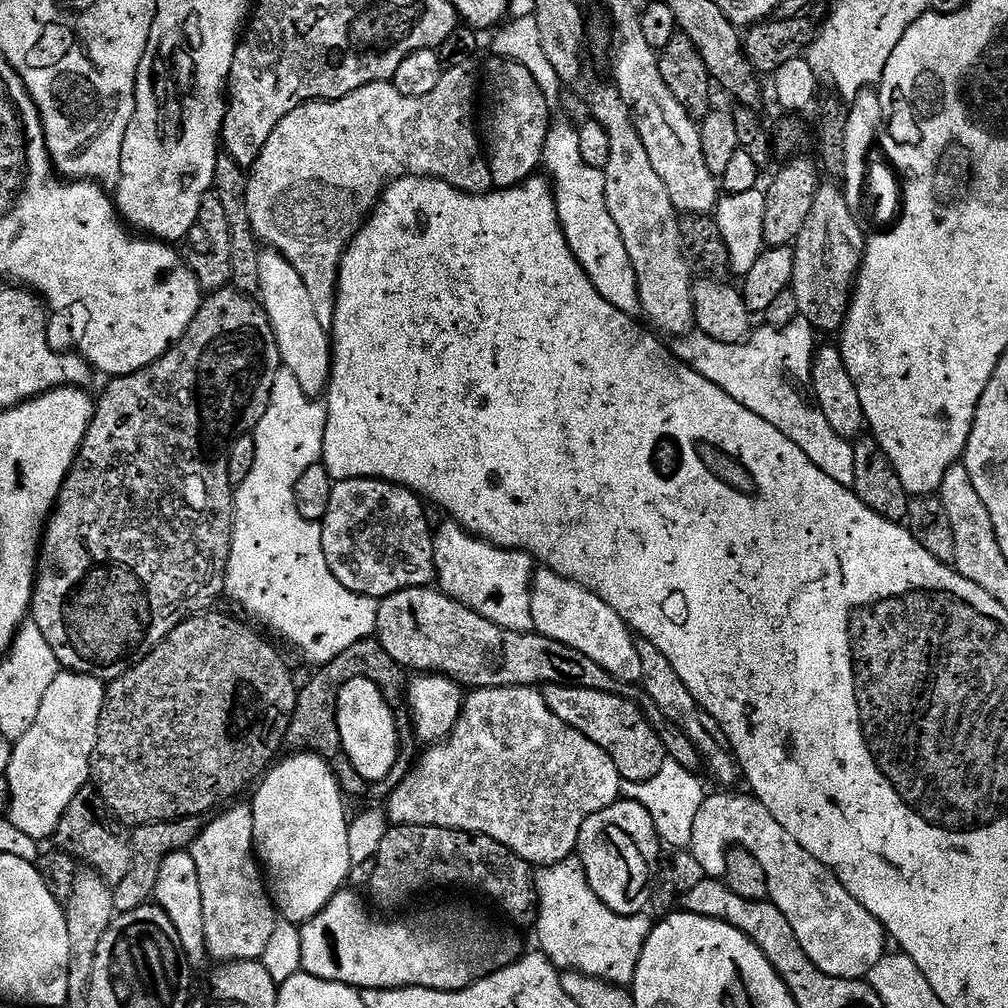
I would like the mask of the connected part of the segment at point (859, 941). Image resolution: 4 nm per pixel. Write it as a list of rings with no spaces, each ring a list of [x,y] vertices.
[[[720,790],[717,796],[705,795],[698,818],[694,818],[690,841],[690,851],[698,858],[705,877],[723,877],[726,854],[735,847],[745,848],[762,862],[768,879],[768,900],[786,914],[802,950],[818,970],[843,980],[864,980],[870,969],[878,966],[886,954],[882,922],[854,899],[825,864],[802,850],[755,796],[735,796],[732,790]]]

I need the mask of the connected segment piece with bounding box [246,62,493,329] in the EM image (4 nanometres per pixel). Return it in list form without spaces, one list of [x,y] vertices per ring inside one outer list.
[[[469,62],[447,69],[442,74],[438,86],[434,86],[434,90],[430,90],[430,94],[422,94],[422,98],[410,98],[398,94],[398,90],[391,82],[385,82],[383,84],[366,84],[363,88],[351,92],[349,96],[344,96],[341,100],[314,100],[307,104],[300,104],[290,114],[286,114],[282,118],[282,122],[278,122],[274,134],[270,134],[266,146],[262,146],[258,158],[248,172],[246,206],[250,210],[252,233],[255,234],[261,245],[267,246],[271,251],[281,252],[290,262],[290,266],[294,266],[294,270],[298,270],[298,274],[302,274],[302,282],[306,282],[306,290],[310,290],[310,299],[314,301],[318,322],[322,322],[324,328],[331,329],[334,322],[336,283],[340,277],[340,263],[344,252],[348,249],[350,241],[356,237],[356,233],[359,232],[364,221],[371,216],[372,209],[384,195],[384,189],[389,181],[399,180],[401,176],[406,175],[433,176],[439,180],[445,180],[460,192],[477,194],[487,192],[493,187],[492,175],[488,169],[485,153],[482,151],[482,140],[478,135],[478,80],[476,84],[474,65],[475,63]]]

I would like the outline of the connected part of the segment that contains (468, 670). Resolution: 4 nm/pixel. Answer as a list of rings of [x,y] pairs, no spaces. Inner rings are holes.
[[[432,586],[422,588],[407,588],[398,590],[394,594],[383,597],[376,606],[376,630],[375,639],[380,641],[382,650],[394,658],[400,667],[411,670],[416,674],[439,674],[456,681],[457,684],[468,690],[478,688],[536,688],[550,684],[565,684],[571,688],[589,688],[599,692],[613,692],[615,696],[623,696],[639,706],[644,717],[650,722],[650,726],[658,734],[662,742],[667,759],[678,762],[686,770],[696,772],[701,767],[702,757],[699,750],[692,745],[690,738],[658,706],[654,706],[654,698],[644,692],[640,684],[623,684],[618,678],[614,678],[598,662],[586,658],[586,654],[574,650],[574,646],[566,646],[562,642],[554,642],[554,638],[541,636],[539,632],[515,632],[499,628],[494,622],[482,618],[474,610],[470,610],[465,604],[459,604],[445,596],[443,592]]]

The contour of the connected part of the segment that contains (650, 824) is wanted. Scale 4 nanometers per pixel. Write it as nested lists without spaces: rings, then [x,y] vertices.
[[[621,798],[606,806],[606,810],[590,814],[590,818],[582,822],[578,859],[584,867],[584,873],[594,894],[598,894],[598,898],[607,908],[614,910],[614,914],[619,916],[638,916],[645,911],[644,907],[652,896],[652,875],[655,874],[656,863],[660,860],[660,848],[662,849],[662,840],[646,806],[642,806],[636,798]]]

